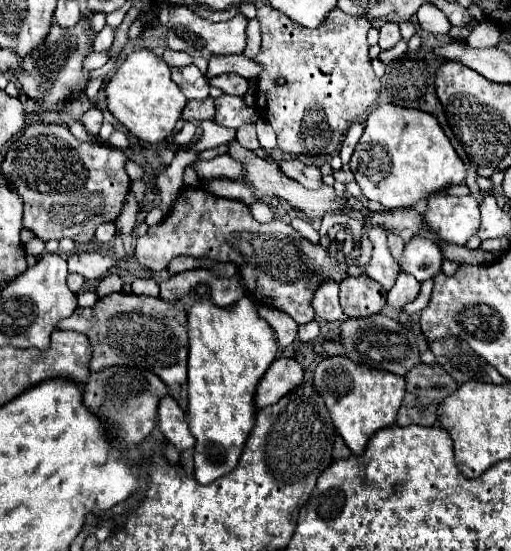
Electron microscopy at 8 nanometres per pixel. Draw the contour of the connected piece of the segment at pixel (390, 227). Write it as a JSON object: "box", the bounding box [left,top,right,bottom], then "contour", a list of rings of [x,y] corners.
{"box":[363,207,423,243],"contour":[[[409,207],[409,209],[399,209],[399,211],[389,211],[389,213],[371,213],[371,217],[367,219],[367,225],[363,229],[363,233],[367,233],[367,229],[371,225],[383,225],[387,231],[399,235],[405,243],[409,243],[409,239],[417,233],[423,231],[423,217],[417,209]]]}

